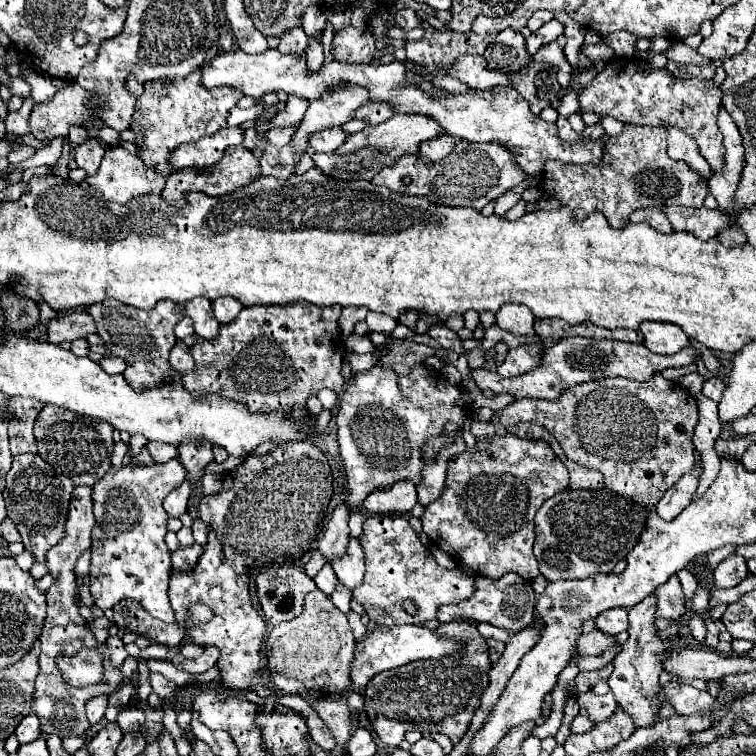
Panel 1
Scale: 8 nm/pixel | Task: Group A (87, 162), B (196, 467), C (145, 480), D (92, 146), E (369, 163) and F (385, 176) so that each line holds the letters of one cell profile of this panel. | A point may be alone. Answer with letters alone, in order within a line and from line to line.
A D
B
C
E
F

